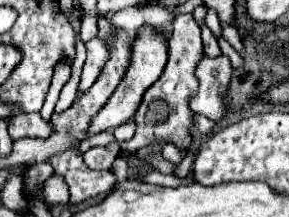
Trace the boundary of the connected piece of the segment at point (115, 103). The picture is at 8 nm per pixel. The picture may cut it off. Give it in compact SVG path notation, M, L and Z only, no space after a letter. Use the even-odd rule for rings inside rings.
M142 25L138 29L138 35L136 35L134 43L132 43L132 57L130 57L130 65L128 65L128 69L122 77L122 83L118 85L114 95L106 101L102 111L98 111L98 115L92 119L88 135L94 135L94 133L100 133L100 131L106 131L106 129L112 129L112 127L118 127L118 125L130 121L134 117L134 111L136 111L138 103L142 101L144 91L158 79L158 75L162 75L162 71L166 67L166 59L168 59L166 57L166 37L164 37L162 29L152 27L152 25ZM156 35L160 39L152 39Z

